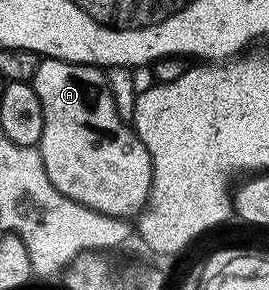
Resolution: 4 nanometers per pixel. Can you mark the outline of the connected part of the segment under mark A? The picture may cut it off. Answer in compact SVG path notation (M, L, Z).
M57 57L41 60L30 83L42 103L42 139L38 146L46 175L64 196L102 215L135 218L144 212L152 190L152 160L146 143L136 137L136 130L123 121L115 109L105 70L94 65L74 65Z

